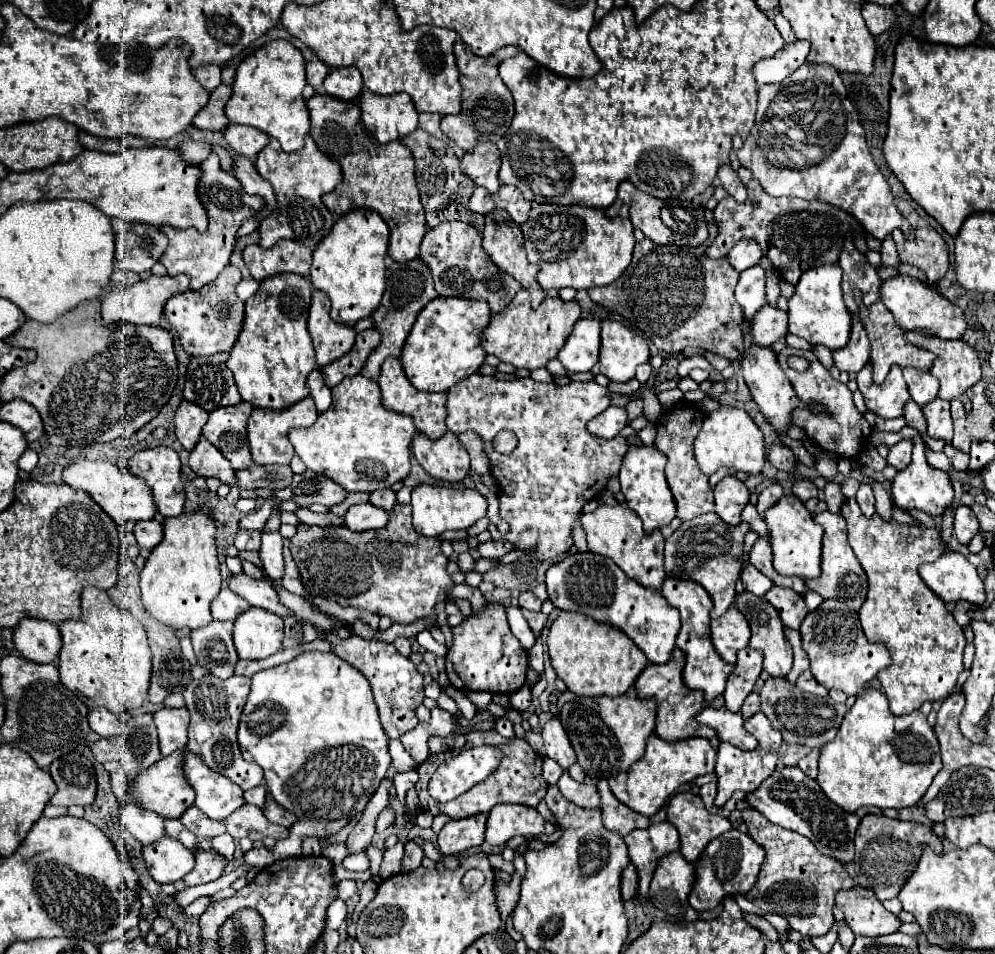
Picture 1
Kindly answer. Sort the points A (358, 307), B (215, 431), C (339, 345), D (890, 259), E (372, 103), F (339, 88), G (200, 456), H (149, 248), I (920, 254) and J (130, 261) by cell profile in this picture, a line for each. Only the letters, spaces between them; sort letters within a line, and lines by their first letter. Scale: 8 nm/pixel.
A
B
C
D
E
F
G
H J
I

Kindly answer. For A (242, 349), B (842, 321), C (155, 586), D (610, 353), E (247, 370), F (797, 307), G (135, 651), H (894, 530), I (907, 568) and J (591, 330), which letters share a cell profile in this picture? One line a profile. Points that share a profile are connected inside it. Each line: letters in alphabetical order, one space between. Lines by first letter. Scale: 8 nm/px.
A E
B F
C
D
G
H I
J

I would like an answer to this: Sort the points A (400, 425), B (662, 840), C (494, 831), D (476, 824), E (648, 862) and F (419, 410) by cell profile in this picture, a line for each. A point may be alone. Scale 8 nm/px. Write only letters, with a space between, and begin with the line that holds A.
A
B E
C
D
F

